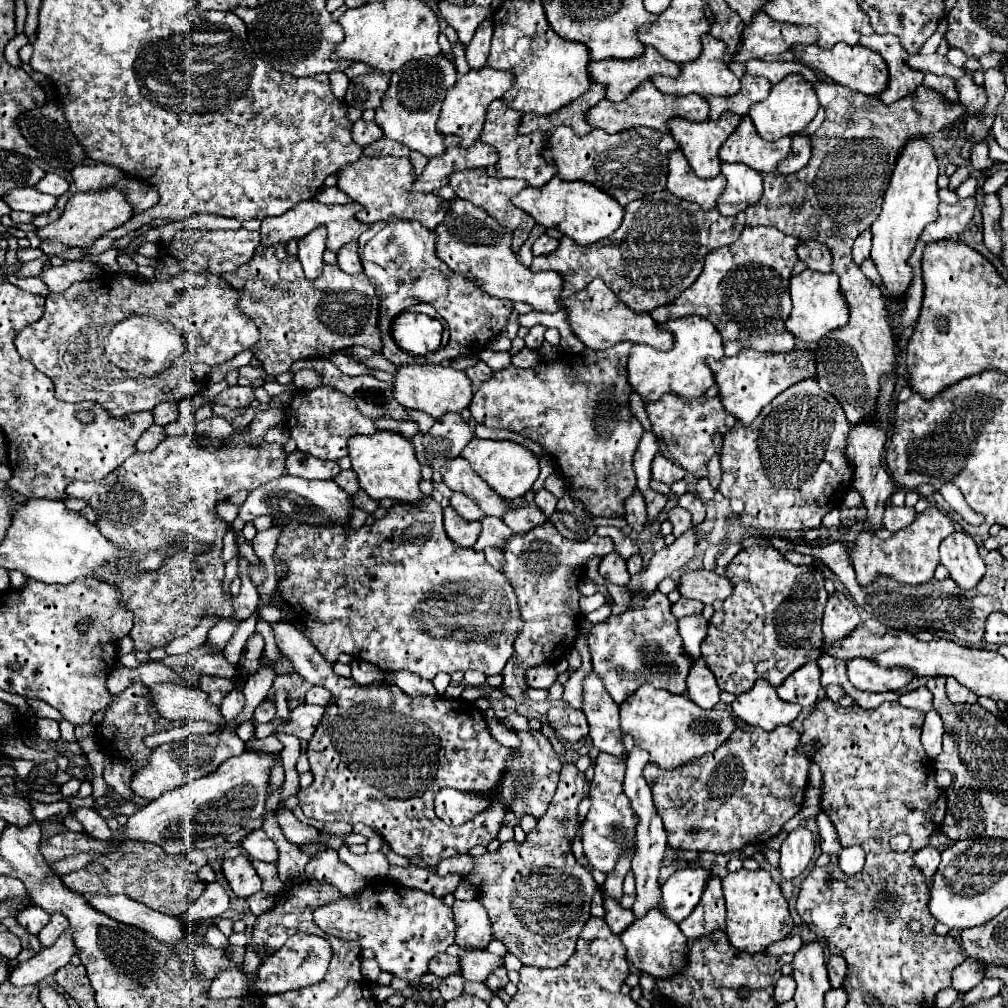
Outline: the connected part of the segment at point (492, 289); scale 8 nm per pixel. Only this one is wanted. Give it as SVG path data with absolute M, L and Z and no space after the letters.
M454 198L442 224L436 226L436 234L438 258L446 262L450 270L474 280L486 294L508 298L512 302L528 302L540 312L562 310L562 276L558 276L558 272L532 272L518 262L516 252L512 250L512 232L506 232L506 228L496 224L496 220L488 216L488 212L482 212L482 208L462 198Z

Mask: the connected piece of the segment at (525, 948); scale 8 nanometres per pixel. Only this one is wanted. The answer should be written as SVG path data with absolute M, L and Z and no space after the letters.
M564 764L560 770L560 782L558 782L556 794L546 814L538 820L536 828L526 834L524 842L508 840L508 842L502 842L496 852L486 852L482 856L462 854L462 856L442 860L437 865L438 876L446 876L449 873L460 874L462 880L470 882L478 890L478 898L482 900L488 912L494 938L504 942L508 952L518 956L522 964L530 964L536 968L562 966L572 956L578 934L582 926L586 924L586 920L590 918L590 902L596 890L596 882L592 874L576 862L568 844L568 840L576 834L578 804L586 794L588 794L588 782L584 774L578 772L574 764Z

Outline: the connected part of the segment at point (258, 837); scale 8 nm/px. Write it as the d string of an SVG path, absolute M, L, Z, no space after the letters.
M262 828L252 830L246 838L242 838L240 846L242 846L242 850L248 852L250 858L254 858L254 860L276 862L276 858L278 858L278 852L276 852L274 842L264 834Z

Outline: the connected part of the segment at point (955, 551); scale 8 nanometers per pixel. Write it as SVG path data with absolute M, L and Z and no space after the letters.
M952 532L946 542L940 544L942 564L948 568L952 580L960 590L978 586L986 572L986 564L978 554L978 546L966 532Z

